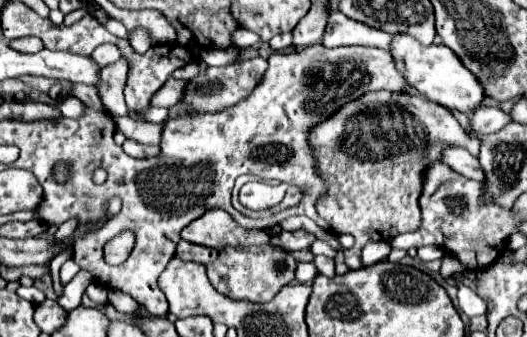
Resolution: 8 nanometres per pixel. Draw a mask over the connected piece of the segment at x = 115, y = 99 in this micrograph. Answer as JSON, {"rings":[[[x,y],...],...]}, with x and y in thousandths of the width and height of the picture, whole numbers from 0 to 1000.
{"rings":[[[237,169],[226,187],[203,193],[192,211],[188,276],[195,282],[195,312],[203,312],[203,329],[211,341],[241,341],[245,335],[245,318],[237,312],[237,288],[233,288],[237,228],[241,228],[241,175]]]}

